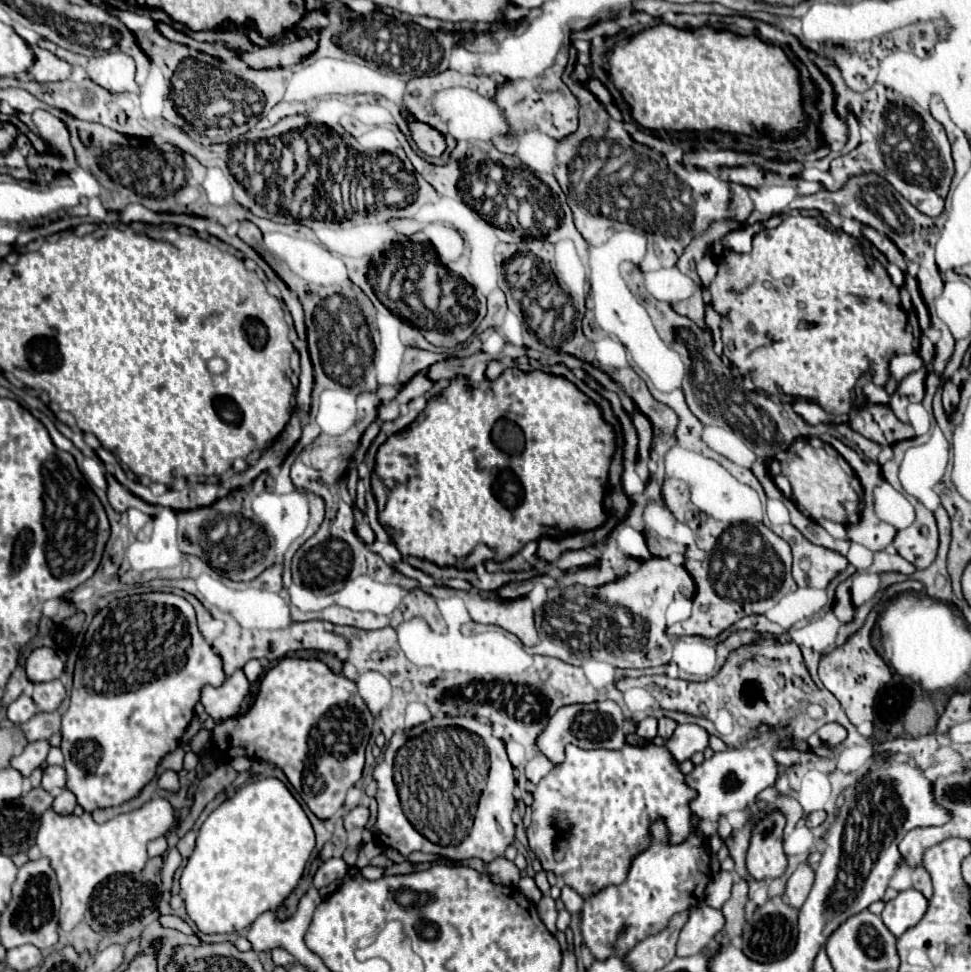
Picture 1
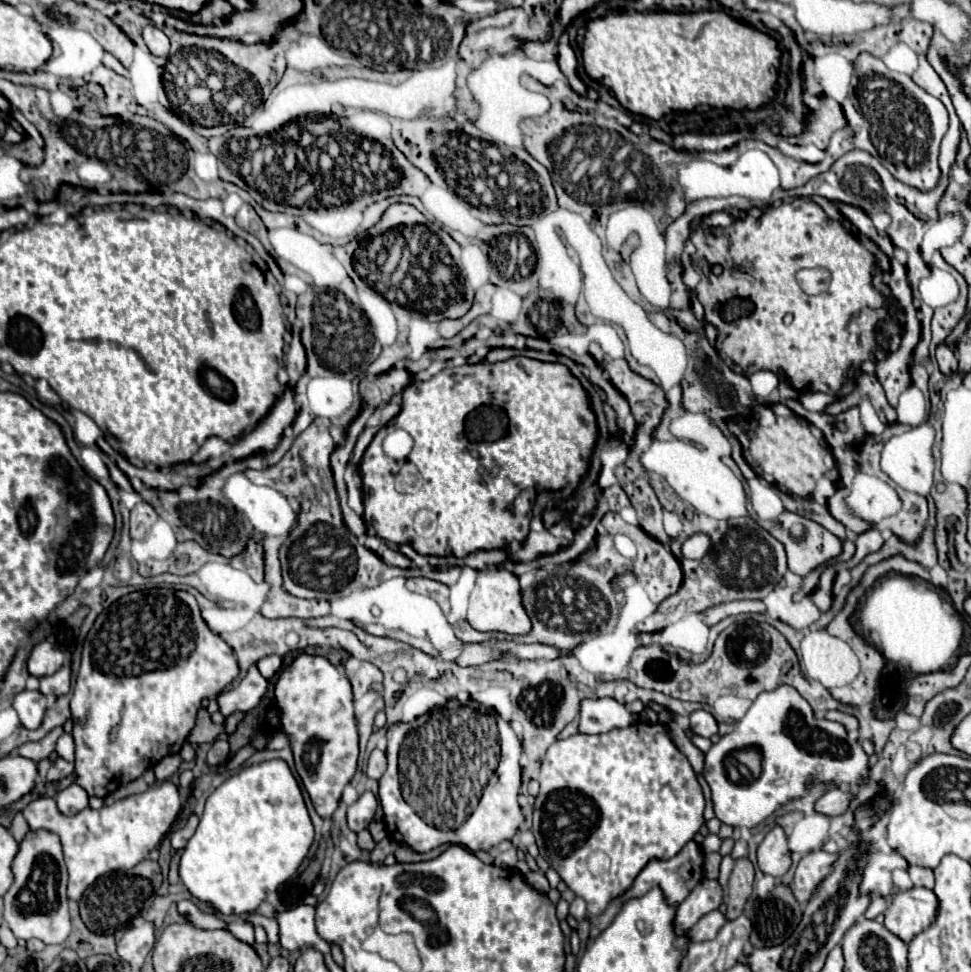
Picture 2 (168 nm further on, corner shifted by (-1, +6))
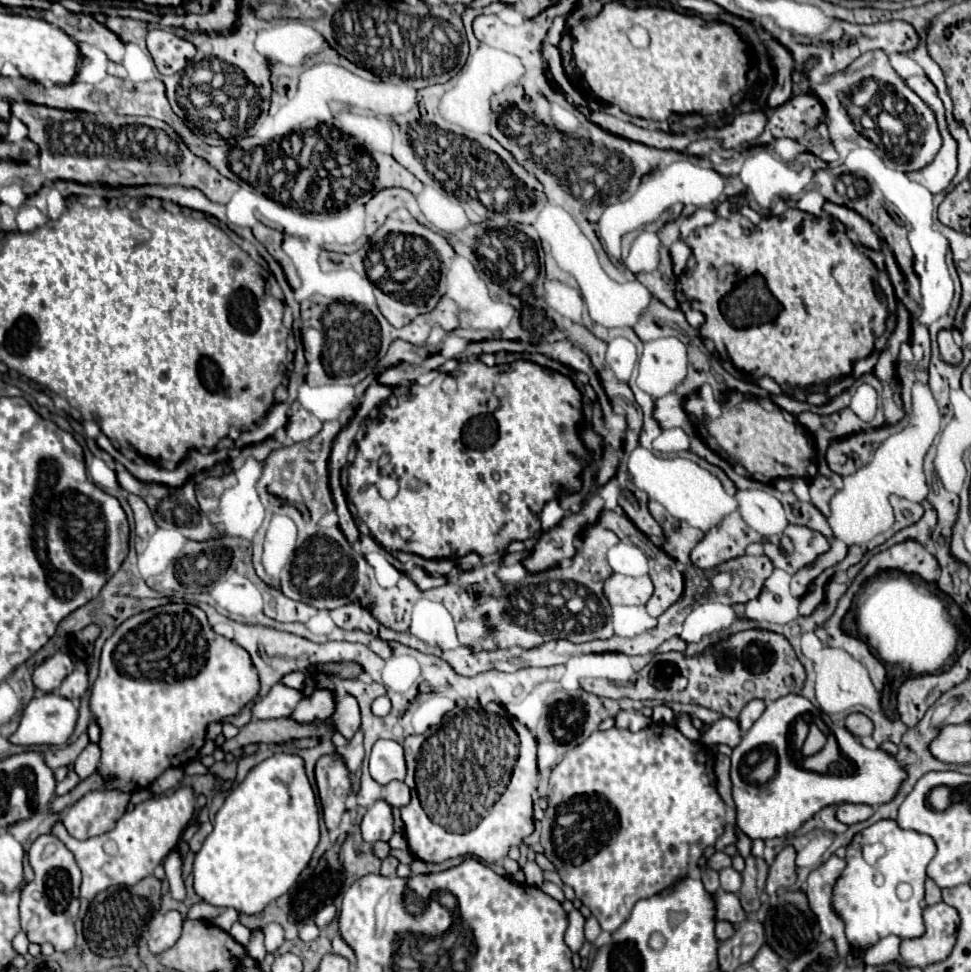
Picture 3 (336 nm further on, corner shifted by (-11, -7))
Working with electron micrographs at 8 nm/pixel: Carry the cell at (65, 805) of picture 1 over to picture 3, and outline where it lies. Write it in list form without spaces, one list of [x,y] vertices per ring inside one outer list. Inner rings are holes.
[[[118,788],[92,790],[64,812],[62,824],[68,834],[78,840],[88,840],[92,836],[106,834],[128,810],[130,796],[130,792]]]

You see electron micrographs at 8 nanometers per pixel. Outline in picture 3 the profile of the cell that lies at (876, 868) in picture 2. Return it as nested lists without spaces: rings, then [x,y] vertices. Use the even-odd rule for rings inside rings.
[[[878,820],[852,838],[852,842],[846,846],[846,868],[840,872],[832,890],[832,908],[844,922],[846,938],[854,950],[866,952],[880,938],[890,934],[896,934],[902,940],[918,938],[924,934],[924,904],[920,904],[920,890],[924,902],[926,866],[934,858],[934,854],[936,844],[928,834],[902,830],[896,820]],[[868,838],[876,838],[876,842],[882,842],[886,846],[886,858],[882,858],[876,866],[868,866],[862,858],[862,844],[866,844]],[[902,882],[912,886],[912,894],[908,900],[900,900],[896,894],[896,888]]]

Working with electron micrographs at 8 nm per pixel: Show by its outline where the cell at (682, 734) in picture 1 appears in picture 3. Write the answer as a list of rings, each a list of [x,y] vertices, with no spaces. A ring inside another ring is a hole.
[[[720,718],[718,722],[714,722],[704,738],[702,738],[708,746],[716,746],[716,744],[728,744],[730,748],[736,748],[742,742],[742,730],[738,720],[732,718]]]

